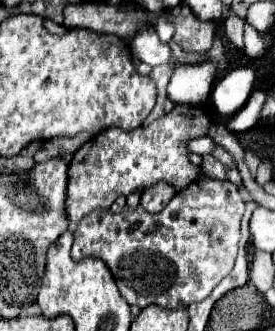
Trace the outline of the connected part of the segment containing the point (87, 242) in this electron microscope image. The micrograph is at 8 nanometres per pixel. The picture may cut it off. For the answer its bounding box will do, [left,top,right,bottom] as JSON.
[71,178,245,310]

